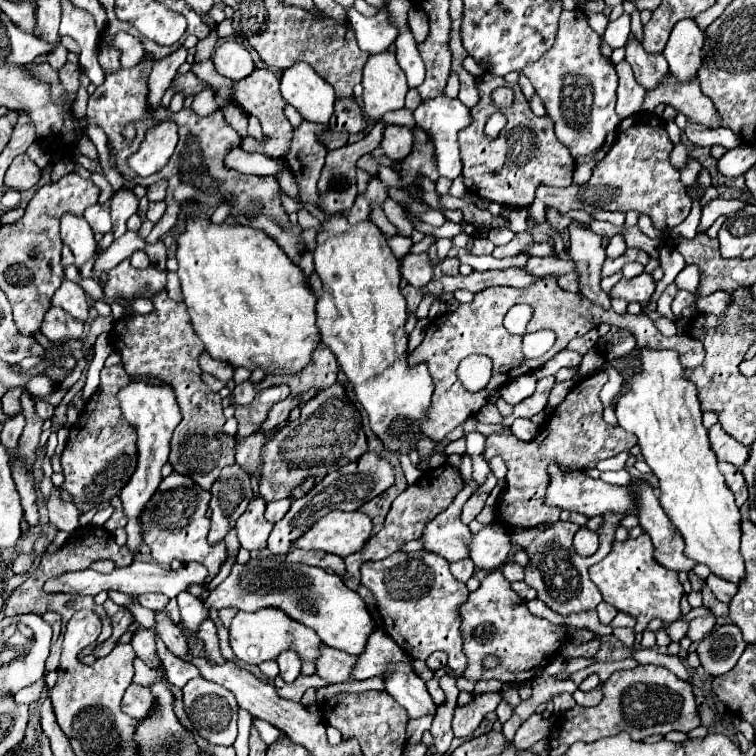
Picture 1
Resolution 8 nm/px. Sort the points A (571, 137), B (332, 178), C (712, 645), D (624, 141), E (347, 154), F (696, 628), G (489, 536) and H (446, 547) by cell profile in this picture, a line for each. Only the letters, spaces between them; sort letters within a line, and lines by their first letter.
A
B E
C
D
F
G
H

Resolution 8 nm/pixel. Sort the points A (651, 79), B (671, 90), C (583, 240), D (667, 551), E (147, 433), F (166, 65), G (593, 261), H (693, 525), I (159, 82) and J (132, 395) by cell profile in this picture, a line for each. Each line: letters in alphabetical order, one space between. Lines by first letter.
A
B
C G
D
E J
F I
H

